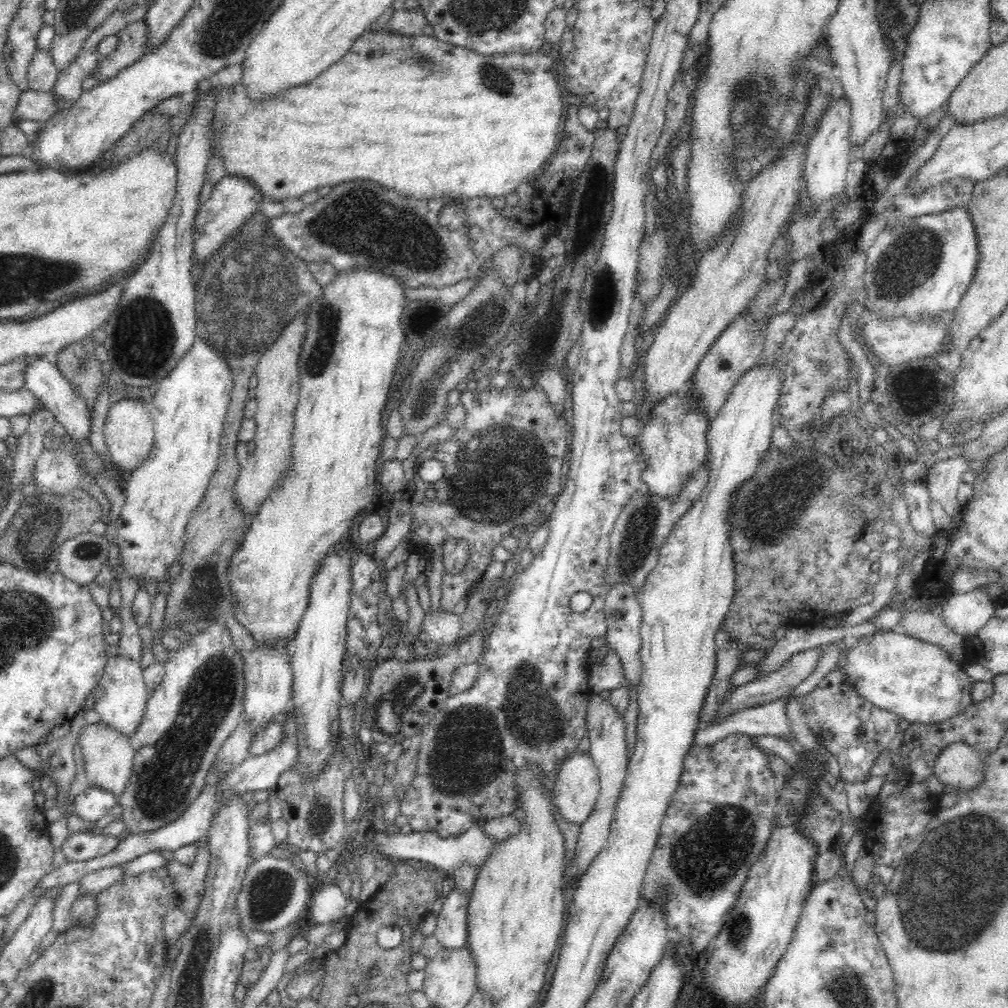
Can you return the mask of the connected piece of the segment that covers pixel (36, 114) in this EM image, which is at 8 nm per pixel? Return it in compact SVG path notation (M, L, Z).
M27 89L20 93L13 116L14 119L20 118L44 123L52 115L60 112L60 105L61 102L57 102L53 98L52 91L40 93Z

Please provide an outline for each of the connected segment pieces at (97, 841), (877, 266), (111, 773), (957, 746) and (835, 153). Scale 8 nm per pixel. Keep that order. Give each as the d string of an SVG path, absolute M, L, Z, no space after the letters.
M92 830L78 831L65 838L61 851L67 862L90 860L114 850L120 840L118 836L100 835Z
M967 207L953 208L952 210L946 210L946 212L937 212L934 214L923 214L922 216L915 216L904 219L903 221L898 221L896 226L882 231L875 238L873 245L865 254L865 273L863 274L864 289L866 289L867 296L865 300L865 309L874 312L877 317L898 318L898 316L903 316L908 320L918 320L918 318L922 318L922 314L927 314L927 316L931 316L931 318L934 318L934 314L944 316L950 314L950 312L960 304L963 294L968 291L970 284L972 284L974 271L976 270L979 259L979 252L977 252L977 250L978 243L975 235L975 228L970 215L967 213Z
M100 721L96 724L85 725L79 732L78 742L83 750L88 786L110 791L118 798L126 788L133 772L135 752L129 737Z
M957 742L949 744L937 754L934 775L943 785L970 790L984 780L984 756L972 746Z
M831 98L826 112L822 114L818 126L813 130L807 143L806 160L803 170L804 186L815 205L832 200L843 192L847 170L853 159L850 137L851 102L849 99Z

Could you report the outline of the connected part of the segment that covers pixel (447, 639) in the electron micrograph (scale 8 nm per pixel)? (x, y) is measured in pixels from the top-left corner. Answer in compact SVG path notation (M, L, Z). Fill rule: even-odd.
M433 610L425 613L423 630L429 638L429 643L456 643L461 636L461 616L452 612Z

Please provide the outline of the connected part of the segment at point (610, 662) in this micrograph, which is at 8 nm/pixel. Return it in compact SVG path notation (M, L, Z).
M610 648L607 653L603 652L601 657L601 661L589 666L588 686L594 693L606 695L614 688L622 686L625 676L617 652Z

